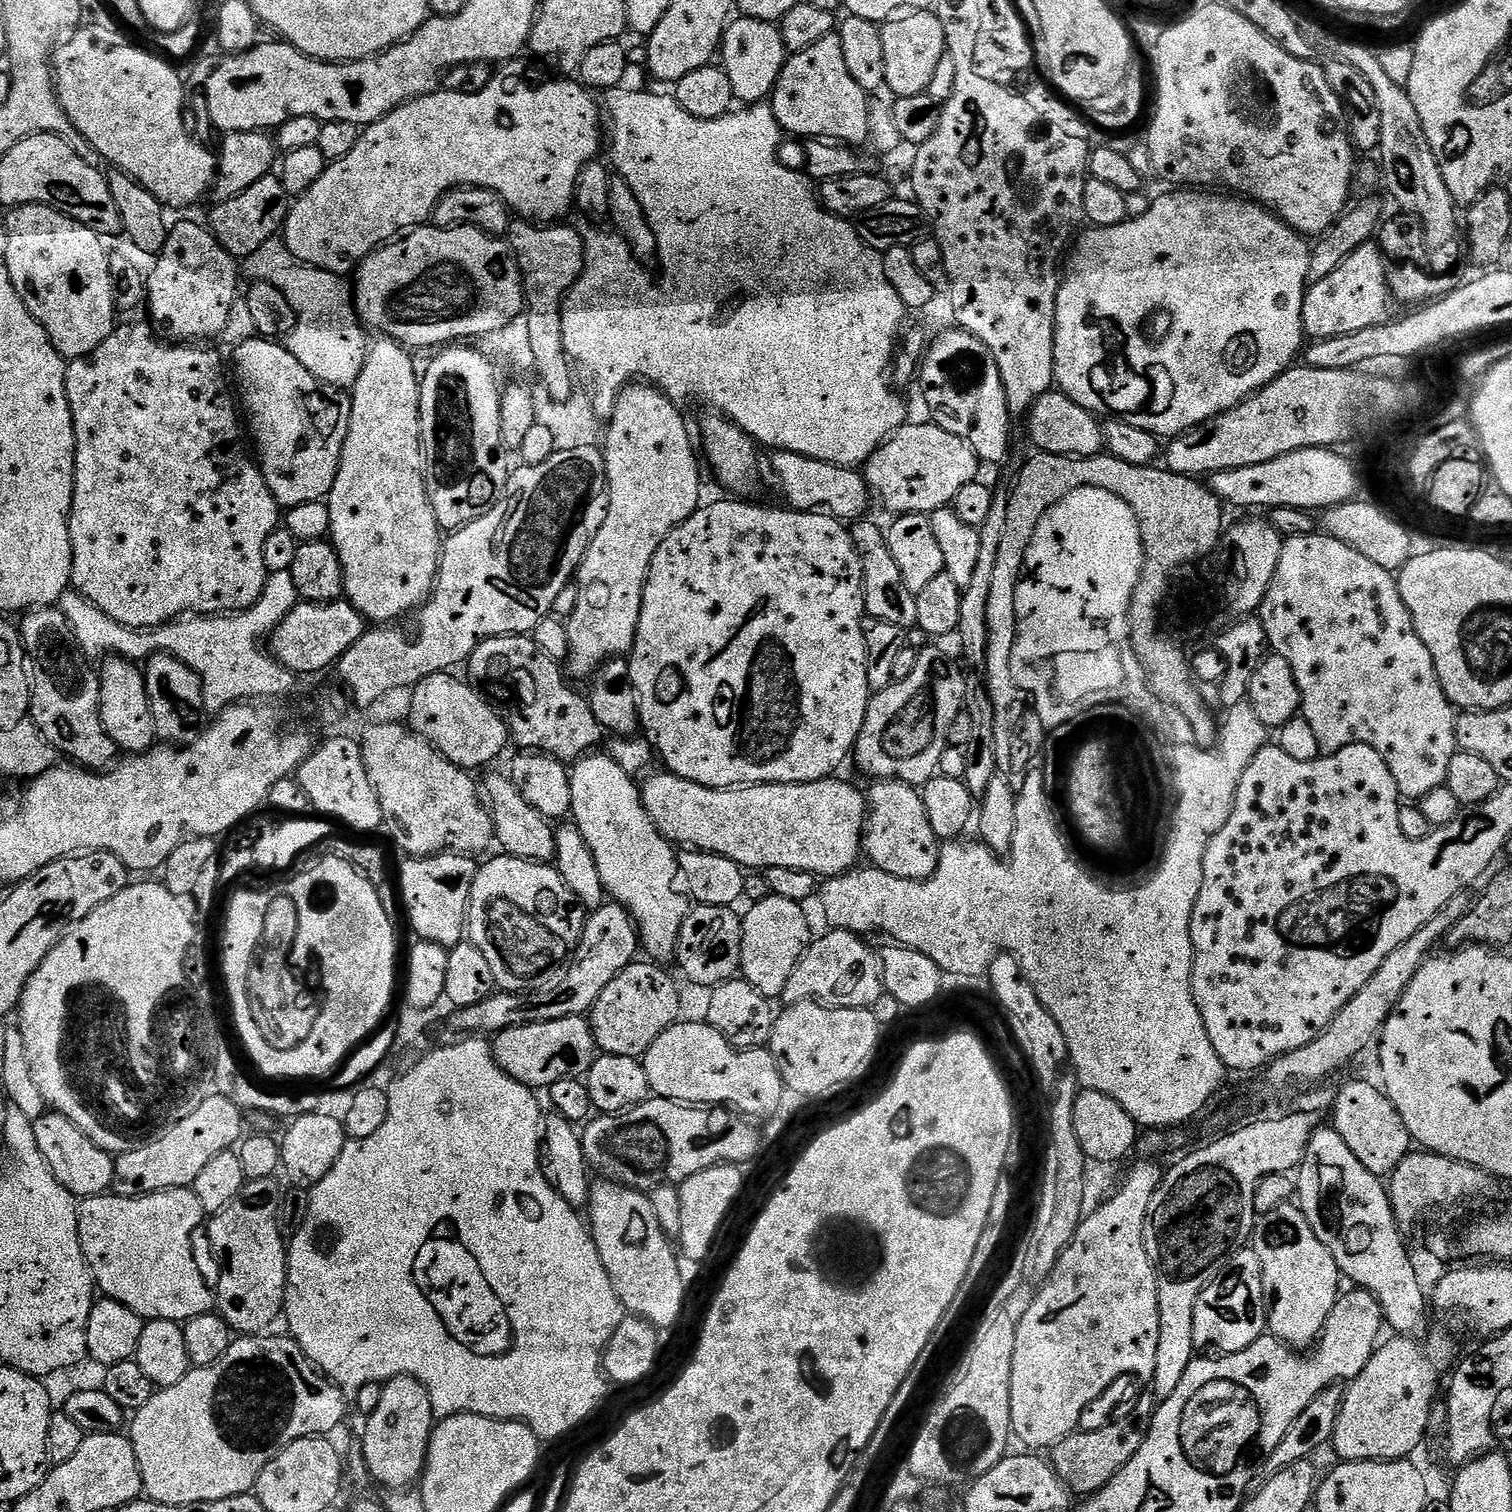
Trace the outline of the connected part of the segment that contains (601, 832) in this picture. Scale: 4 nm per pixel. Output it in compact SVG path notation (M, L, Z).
M606 754L582 756L571 765L570 775L570 816L578 830L582 830L582 838L586 838L586 846L590 846L594 854L594 862L598 862L598 875L602 878L605 893L632 915L638 929L640 948L648 951L653 961L671 961L676 954L676 943L682 930L682 922L690 911L689 897L678 887L677 849L654 826L650 814L644 808L643 800L640 799L637 781L630 774L626 774L626 770L622 770L622 766L614 762L614 758Z

